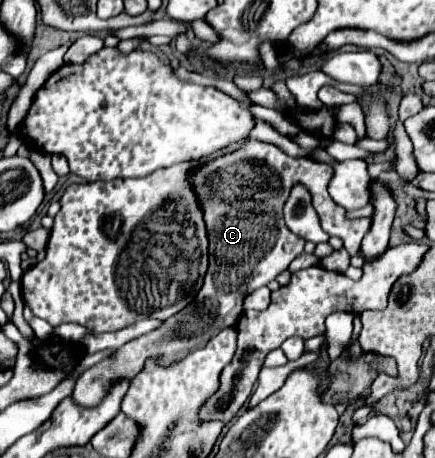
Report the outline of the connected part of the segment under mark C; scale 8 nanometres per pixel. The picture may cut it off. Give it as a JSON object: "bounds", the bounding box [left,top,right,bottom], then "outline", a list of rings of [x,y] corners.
{"bounds":[72,140,370,408],"outline":[[[250,140],[238,152],[216,158],[198,168],[192,178],[194,190],[198,190],[198,198],[202,200],[210,240],[210,266],[204,276],[204,284],[196,298],[184,310],[164,320],[160,328],[130,340],[110,358],[94,364],[78,378],[72,398],[82,408],[98,406],[114,382],[128,378],[132,380],[138,372],[142,372],[146,360],[156,360],[160,366],[180,362],[190,352],[206,346],[214,334],[238,322],[244,298],[256,288],[272,282],[304,250],[304,238],[292,234],[282,216],[284,202],[288,200],[294,184],[308,188],[312,206],[320,218],[320,226],[330,236],[340,236],[346,250],[352,254],[346,276],[352,280],[360,280],[362,276],[360,268],[365,263],[364,259],[354,254],[358,254],[360,242],[370,230],[370,218],[348,220],[346,210],[342,210],[342,206],[330,198],[326,190],[330,182],[330,166],[314,162],[312,158],[290,158],[274,144]]]}

